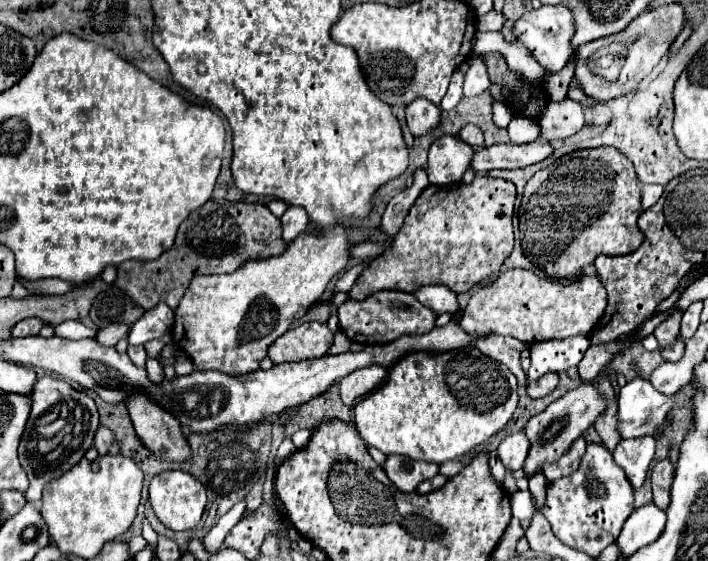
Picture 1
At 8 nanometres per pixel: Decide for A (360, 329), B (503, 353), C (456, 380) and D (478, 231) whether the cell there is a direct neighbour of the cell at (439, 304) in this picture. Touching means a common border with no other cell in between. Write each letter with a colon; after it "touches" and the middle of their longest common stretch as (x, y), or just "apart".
A: touches (423, 305)
B: apart
C: apart
D: touches (436, 284)

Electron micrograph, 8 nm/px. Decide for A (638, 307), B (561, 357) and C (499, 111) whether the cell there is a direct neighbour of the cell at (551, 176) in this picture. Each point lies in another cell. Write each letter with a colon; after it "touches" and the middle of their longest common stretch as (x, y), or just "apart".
A: touches (628, 252)
B: apart
C: apart

